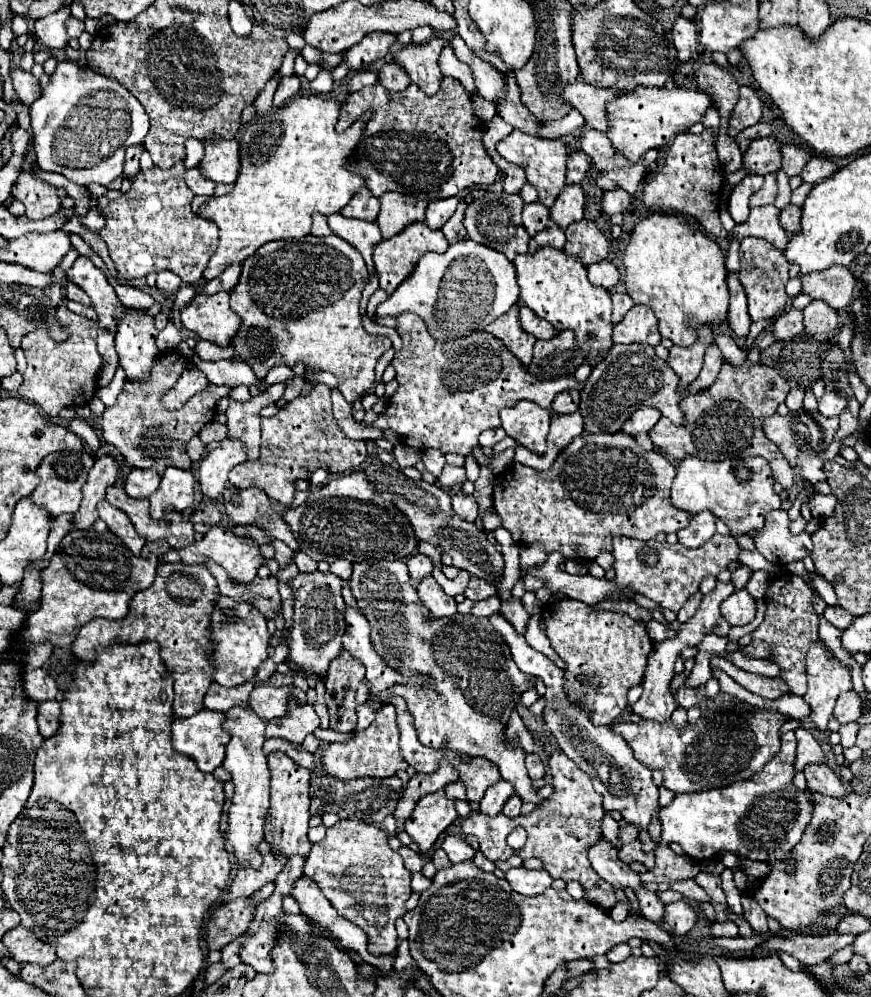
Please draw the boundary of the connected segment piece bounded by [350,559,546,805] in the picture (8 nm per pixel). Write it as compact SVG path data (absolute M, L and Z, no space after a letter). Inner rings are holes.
M380 559L372 563L354 563L350 589L356 601L360 601L360 611L372 625L372 643L386 663L410 675L412 681L416 681L418 675L432 675L436 679L434 687L418 679L420 683L412 683L412 689L394 689L394 693L406 695L406 703L416 719L418 737L424 739L424 745L434 749L448 747L496 763L502 779L512 783L520 799L542 805L546 799L538 797L528 777L524 751L518 743L504 741L508 717L520 693L532 687L532 683L528 675L516 667L510 651L506 651L506 643L490 627L490 621L470 613L466 617L456 613L444 619L430 619L402 561ZM430 639L434 649L430 649Z

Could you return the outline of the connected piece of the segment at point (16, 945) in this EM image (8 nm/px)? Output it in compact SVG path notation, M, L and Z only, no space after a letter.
M24 927L8 931L2 937L2 943L8 949L10 957L18 963L36 963L44 967L46 963L52 963L56 959L54 947L50 947L50 943L42 943L34 937L34 933L26 931Z

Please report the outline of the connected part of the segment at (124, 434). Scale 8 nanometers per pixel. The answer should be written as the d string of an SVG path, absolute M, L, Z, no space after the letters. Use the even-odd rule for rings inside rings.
M168 351L158 357L158 363L154 363L150 381L146 383L124 383L122 393L118 395L116 403L108 407L102 415L102 437L106 443L114 445L128 465L138 467L138 469L154 469L160 477L168 467L180 467L180 469L190 469L192 461L186 453L186 443L202 431L204 425L208 425L214 419L216 413L216 403L228 396L230 387L210 384L210 387L194 397L190 397L180 409L168 411L162 403L162 397L166 391L170 391L180 373L184 371L186 359L180 353Z

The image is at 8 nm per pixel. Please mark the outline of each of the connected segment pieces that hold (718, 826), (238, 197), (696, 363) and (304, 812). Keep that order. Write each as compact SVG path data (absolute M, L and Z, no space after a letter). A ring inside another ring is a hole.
M788 731L782 735L778 755L774 755L774 759L750 781L732 783L722 789L678 793L670 805L658 811L662 823L658 845L668 847L670 843L678 843L684 853L696 861L716 859L722 851L732 851L738 857L764 863L782 859L800 841L810 821L810 791L798 791L792 783L794 759L796 737L794 731Z
M302 95L292 99L284 107L272 107L268 113L256 115L242 129L242 133L238 135L238 141L242 141L242 171L238 181L234 183L234 189L228 195L212 197L198 209L200 217L216 223L220 229L220 243L208 263L208 269L204 271L204 279L210 281L218 277L228 265L240 265L246 257L254 255L256 249L268 241L302 239L310 235L312 215L316 211L322 215L338 213L350 201L350 197L364 185L364 179L360 175L348 173L344 169L344 163L354 153L354 147L358 145L368 115L364 115L356 125L348 127L344 133L336 133L334 125L338 121L338 113L340 103L336 97Z
M708 325L698 329L698 339L694 345L690 347L672 347L670 349L670 357L668 357L668 365L676 371L676 375L680 377L678 383L678 393L684 393L690 383L698 377L702 365L704 365L704 351L706 347L714 341L712 337L712 329Z
M274 753L268 757L270 769L270 811L266 817L266 841L270 843L276 855L284 855L290 859L292 855L308 857L310 839L308 839L308 821L310 821L310 771L294 763L290 757L282 753Z

